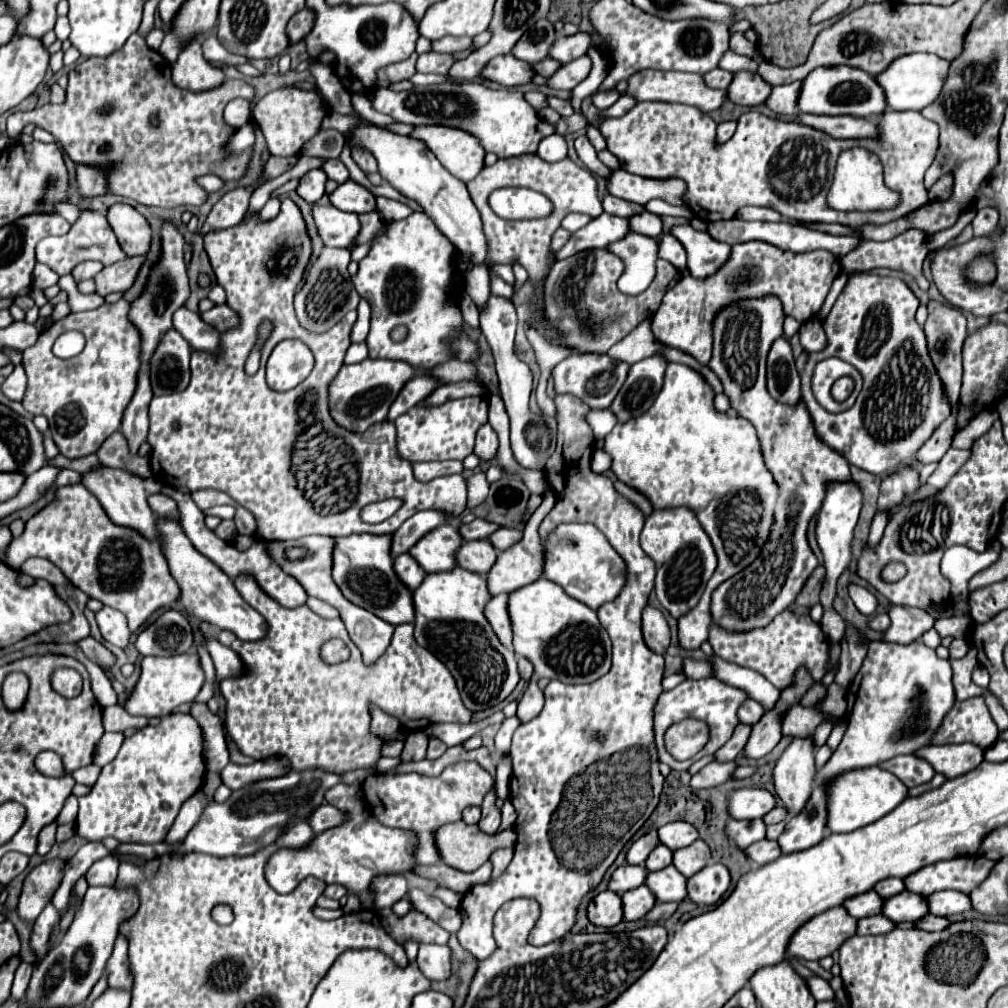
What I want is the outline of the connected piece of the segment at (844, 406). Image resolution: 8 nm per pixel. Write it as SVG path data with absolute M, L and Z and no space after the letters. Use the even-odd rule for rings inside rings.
M826 358L826 360L818 362L816 368L814 368L814 374L812 374L812 392L814 392L816 400L818 400L818 404L822 408L826 408L828 412L844 412L844 410L848 410L854 404L860 388L862 388L862 376L860 376L860 372L854 370L848 362L844 362L840 358ZM842 376L850 376L856 386L854 386L854 392L848 396L846 402L834 402L832 394L830 394L830 388Z

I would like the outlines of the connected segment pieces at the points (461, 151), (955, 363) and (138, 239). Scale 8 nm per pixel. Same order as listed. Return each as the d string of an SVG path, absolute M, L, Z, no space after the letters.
M416 126L410 138L422 140L458 180L472 180L484 168L484 150L468 132L446 126Z
M930 302L928 304L928 320L924 324L924 334L928 340L928 352L936 366L936 372L942 380L942 386L946 386L946 398L950 400L950 406L958 404L960 384L962 384L962 342L966 338L966 318L958 308Z
M114 204L108 210L108 222L126 252L126 256L142 256L150 250L152 228L148 220L128 204Z

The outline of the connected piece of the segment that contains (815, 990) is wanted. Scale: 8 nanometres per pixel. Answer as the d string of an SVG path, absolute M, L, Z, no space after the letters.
M810 976L810 978L806 978L806 984L816 1000L832 1000L834 998L834 990L830 988L830 984L824 978Z

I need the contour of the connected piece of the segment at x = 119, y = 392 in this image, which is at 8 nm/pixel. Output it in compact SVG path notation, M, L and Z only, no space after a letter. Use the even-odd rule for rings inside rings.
M118 300L114 304L106 302L90 312L72 312L42 332L36 344L22 354L22 366L28 378L22 406L32 416L48 418L50 434L66 458L94 454L102 446L102 440L120 428L124 410L136 392L142 338L138 336L138 328L130 324L128 310L130 302ZM68 330L82 332L86 346L78 356L62 360L52 354L52 344Z

